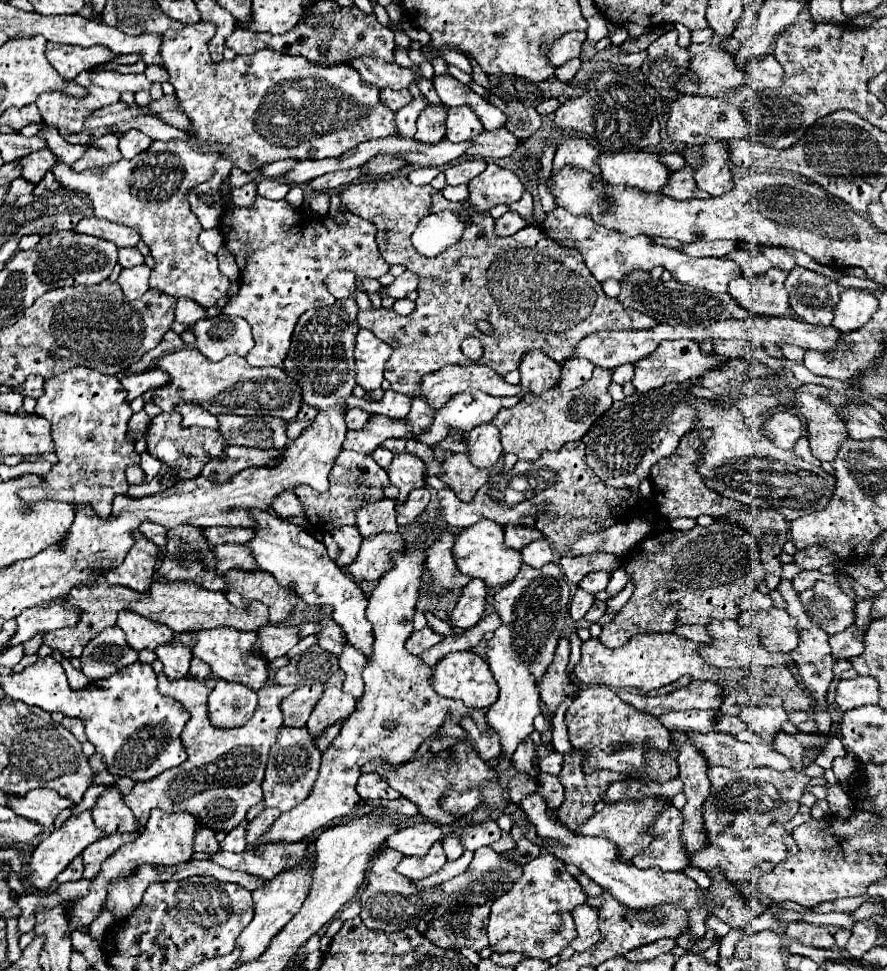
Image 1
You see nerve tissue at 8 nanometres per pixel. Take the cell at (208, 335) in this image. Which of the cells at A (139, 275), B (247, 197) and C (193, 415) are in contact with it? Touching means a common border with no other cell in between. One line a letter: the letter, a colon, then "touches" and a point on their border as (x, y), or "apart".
A: apart
B: apart
C: apart

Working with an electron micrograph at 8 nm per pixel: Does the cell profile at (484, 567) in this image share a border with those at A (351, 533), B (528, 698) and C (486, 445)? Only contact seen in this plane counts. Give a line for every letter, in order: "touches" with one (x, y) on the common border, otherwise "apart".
A: apart
B: touches (513, 577)
C: apart

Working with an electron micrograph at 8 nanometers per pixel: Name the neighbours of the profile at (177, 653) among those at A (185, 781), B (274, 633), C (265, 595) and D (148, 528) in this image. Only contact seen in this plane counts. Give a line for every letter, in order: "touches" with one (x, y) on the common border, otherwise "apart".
A: touches (172, 680)
B: apart
C: apart
D: apart

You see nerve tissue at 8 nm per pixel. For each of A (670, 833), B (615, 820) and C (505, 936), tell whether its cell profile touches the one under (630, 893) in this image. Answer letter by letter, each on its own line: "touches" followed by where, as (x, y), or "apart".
A: touches (655, 866)
B: touches (607, 840)
C: touches (555, 856)

